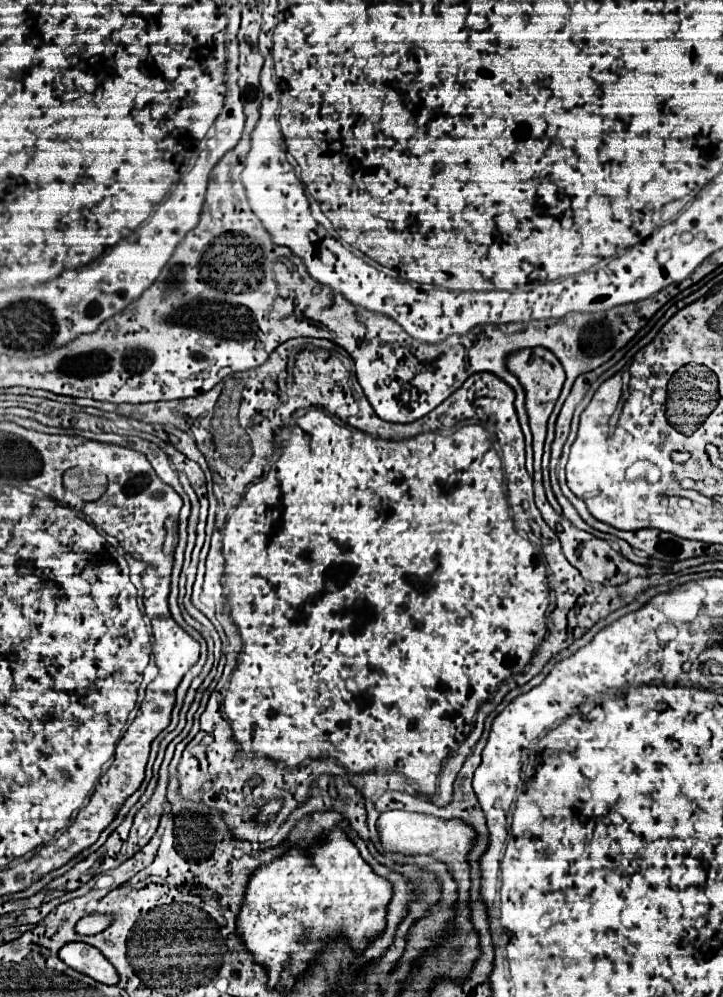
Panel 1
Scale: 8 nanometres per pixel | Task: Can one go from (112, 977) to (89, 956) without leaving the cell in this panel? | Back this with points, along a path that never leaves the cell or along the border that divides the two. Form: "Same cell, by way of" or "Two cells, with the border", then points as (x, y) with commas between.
Same cell, by way of (103, 965)

